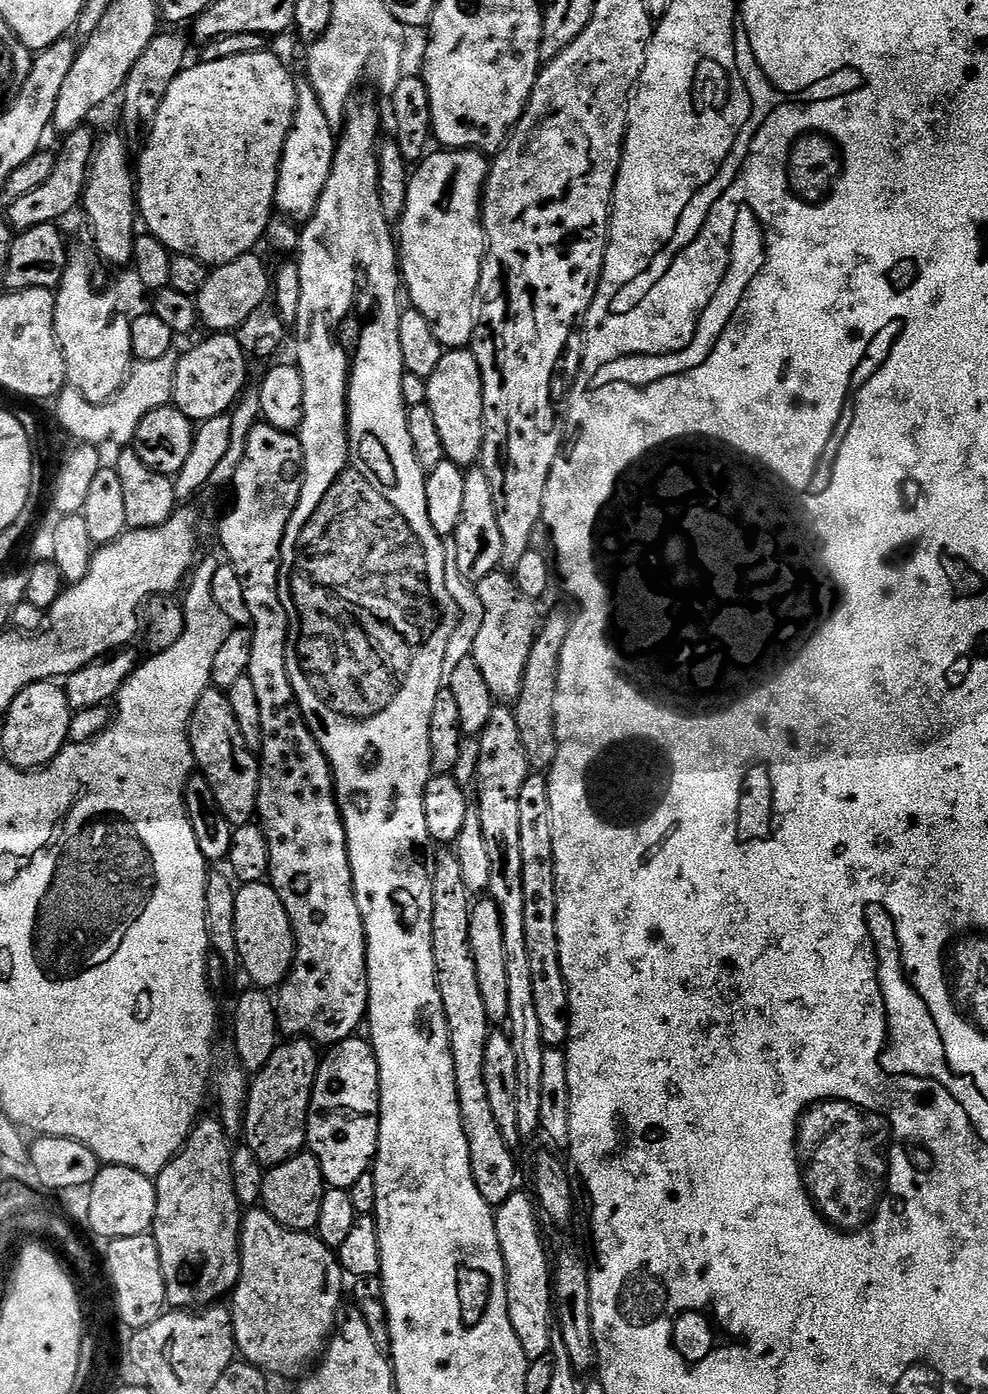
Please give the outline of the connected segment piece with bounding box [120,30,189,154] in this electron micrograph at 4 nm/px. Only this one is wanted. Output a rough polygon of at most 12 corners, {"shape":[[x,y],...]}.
{"shape":[[157,31],[122,89],[129,153],[143,152],[189,37]]}

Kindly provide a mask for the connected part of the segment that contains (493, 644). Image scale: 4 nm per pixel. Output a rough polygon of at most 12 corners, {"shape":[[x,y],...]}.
{"shape":[[500,570],[474,589],[484,622],[471,657],[514,700],[538,638],[535,601]]}

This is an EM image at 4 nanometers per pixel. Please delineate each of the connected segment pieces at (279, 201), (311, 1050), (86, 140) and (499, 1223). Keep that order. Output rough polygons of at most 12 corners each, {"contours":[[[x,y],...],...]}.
{"contours":[[[306,78],[275,184],[277,213],[313,216],[337,137]],[[277,1045],[251,1079],[245,1145],[265,1168],[303,1151],[320,1054]],[[67,133],[54,174],[7,205],[17,233],[56,224],[81,203],[97,137]],[[527,1191],[494,1215],[510,1326],[549,1355],[554,1276]]]}

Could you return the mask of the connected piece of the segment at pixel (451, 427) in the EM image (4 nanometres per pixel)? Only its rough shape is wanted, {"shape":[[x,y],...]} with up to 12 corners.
{"shape":[[470,350],[445,351],[427,406],[445,457],[484,449],[484,383]]}

